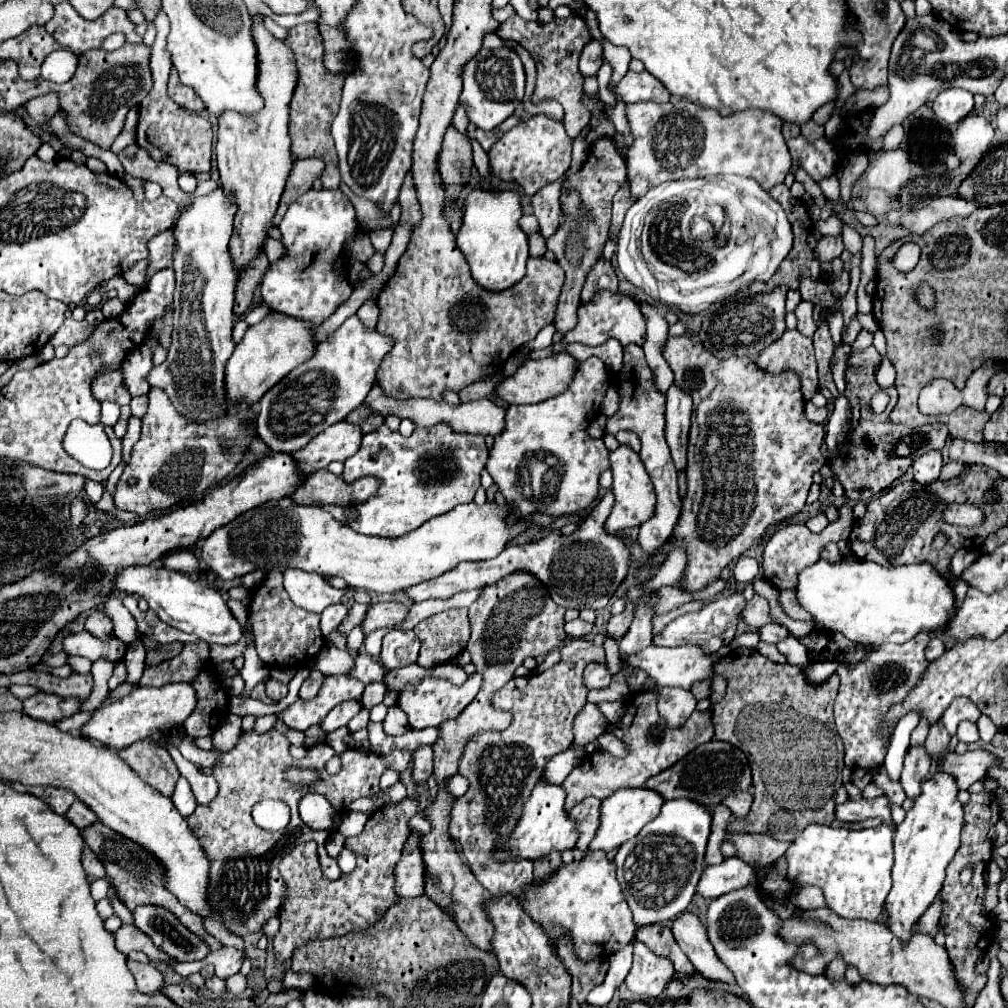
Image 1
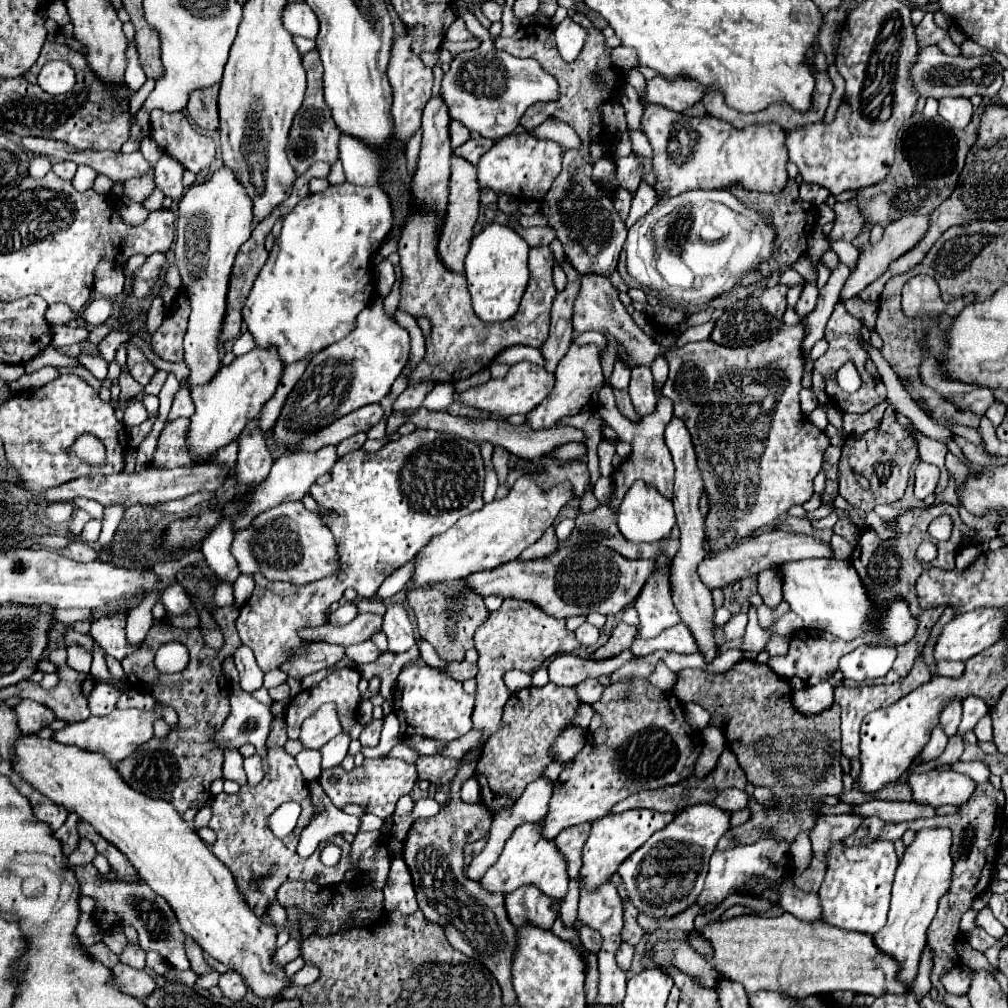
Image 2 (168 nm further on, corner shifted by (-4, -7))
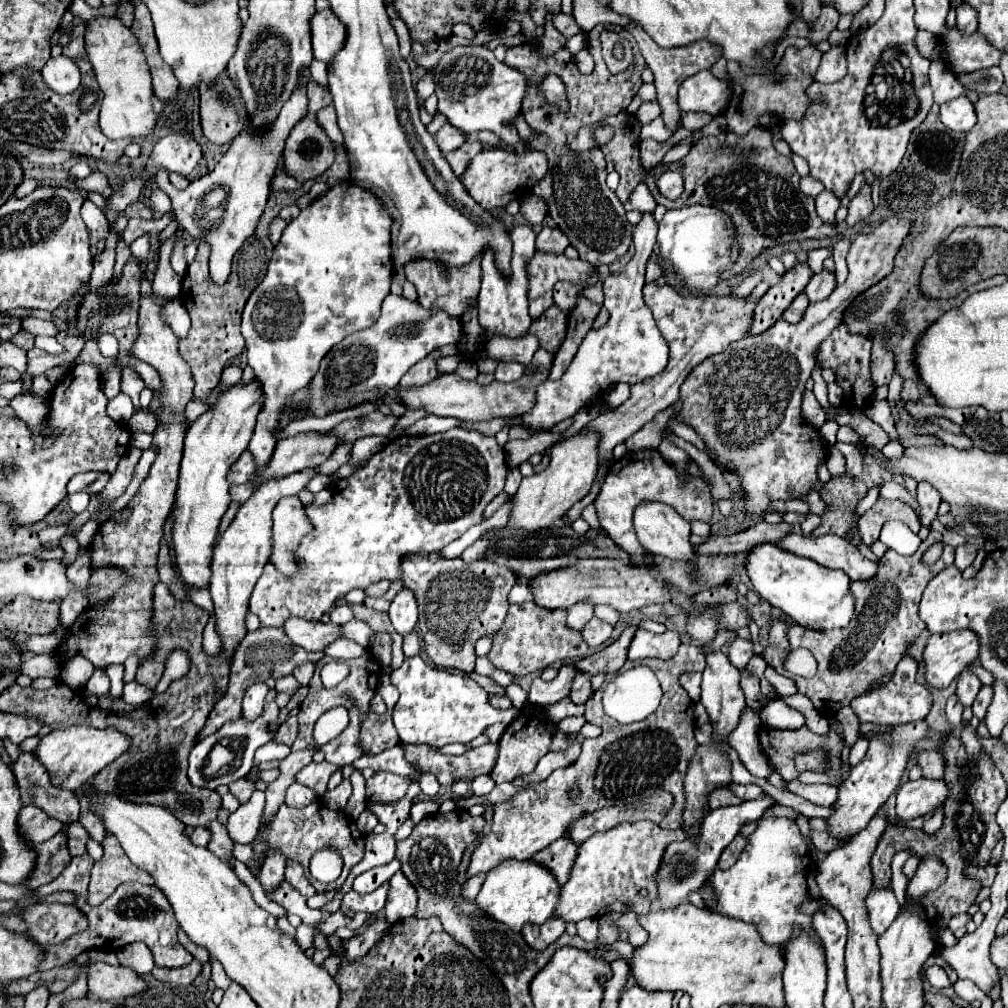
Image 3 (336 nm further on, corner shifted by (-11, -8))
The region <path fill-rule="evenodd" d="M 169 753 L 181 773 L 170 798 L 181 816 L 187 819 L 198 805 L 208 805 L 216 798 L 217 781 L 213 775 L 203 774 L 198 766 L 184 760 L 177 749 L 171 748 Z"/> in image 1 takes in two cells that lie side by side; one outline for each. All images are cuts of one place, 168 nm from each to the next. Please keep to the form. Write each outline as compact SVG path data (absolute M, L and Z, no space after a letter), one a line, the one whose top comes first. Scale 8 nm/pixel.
M171 748L169 753L173 761L175 761L177 768L179 768L181 776L184 776L190 784L191 790L195 798L197 798L196 802L198 805L208 805L209 802L213 801L218 791L215 777L203 774L198 766L188 762L188 760L184 760L177 749Z
M180 776L175 785L175 790L170 798L181 816L187 819L195 812L198 806L197 798L195 798L190 784L184 776Z

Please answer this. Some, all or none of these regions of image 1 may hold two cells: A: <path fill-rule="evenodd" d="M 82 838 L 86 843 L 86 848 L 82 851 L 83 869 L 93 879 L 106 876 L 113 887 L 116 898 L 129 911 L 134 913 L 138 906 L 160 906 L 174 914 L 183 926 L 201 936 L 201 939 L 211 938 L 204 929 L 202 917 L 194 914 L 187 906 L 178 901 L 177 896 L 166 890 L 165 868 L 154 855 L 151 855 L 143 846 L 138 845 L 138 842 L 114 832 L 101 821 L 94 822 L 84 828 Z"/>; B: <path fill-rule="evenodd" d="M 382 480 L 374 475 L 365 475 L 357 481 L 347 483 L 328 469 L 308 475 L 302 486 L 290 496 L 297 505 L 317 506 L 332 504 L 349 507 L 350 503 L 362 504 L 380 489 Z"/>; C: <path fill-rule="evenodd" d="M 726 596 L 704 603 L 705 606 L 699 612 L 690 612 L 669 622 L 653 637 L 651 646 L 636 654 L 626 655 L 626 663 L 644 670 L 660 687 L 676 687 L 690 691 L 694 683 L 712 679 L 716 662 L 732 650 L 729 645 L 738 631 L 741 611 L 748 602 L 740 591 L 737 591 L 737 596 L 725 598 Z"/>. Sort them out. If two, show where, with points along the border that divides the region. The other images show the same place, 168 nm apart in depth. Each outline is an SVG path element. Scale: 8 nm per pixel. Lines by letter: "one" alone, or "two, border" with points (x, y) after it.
A: two, border (86, 847), (96, 856), (103, 867), (105, 875)
B: one
C: two, border (652, 644), (662, 646), (698, 644), (708, 652), (728, 645)

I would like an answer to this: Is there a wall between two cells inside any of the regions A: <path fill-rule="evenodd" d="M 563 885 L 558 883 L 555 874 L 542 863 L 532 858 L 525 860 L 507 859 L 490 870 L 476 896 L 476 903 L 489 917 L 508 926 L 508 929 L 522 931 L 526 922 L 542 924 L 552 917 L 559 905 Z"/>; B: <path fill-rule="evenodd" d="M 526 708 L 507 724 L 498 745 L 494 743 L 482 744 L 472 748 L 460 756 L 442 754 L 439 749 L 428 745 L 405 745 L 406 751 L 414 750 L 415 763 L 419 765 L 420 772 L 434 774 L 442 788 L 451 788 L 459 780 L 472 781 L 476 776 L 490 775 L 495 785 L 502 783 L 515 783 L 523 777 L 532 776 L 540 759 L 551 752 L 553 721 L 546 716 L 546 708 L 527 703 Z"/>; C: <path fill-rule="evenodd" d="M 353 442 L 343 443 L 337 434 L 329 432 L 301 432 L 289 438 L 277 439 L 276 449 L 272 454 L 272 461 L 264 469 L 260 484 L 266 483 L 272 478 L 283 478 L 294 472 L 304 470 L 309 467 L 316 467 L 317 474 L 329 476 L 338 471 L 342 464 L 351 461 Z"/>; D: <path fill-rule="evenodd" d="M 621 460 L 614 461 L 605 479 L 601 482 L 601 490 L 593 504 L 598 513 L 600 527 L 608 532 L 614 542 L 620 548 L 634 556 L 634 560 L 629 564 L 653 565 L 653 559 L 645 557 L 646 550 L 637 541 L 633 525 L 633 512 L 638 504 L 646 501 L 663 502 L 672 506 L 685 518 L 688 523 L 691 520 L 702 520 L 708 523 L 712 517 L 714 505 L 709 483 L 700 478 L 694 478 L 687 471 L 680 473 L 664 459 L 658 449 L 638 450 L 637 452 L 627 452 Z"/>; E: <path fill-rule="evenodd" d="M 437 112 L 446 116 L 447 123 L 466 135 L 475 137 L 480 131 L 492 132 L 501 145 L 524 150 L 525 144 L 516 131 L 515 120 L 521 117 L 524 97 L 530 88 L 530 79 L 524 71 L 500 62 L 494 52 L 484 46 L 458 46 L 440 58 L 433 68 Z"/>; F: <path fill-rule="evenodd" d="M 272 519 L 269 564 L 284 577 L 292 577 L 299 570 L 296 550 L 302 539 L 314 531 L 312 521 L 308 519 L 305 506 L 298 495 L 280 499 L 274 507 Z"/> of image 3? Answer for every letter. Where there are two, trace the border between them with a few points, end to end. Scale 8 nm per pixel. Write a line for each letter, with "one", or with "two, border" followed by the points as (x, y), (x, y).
A: one
B: two, border (498, 745), (495, 760), (490, 774)
C: two, border (342, 443), (331, 453), (326, 461), (316, 467)
D: one
E: one
F: one

